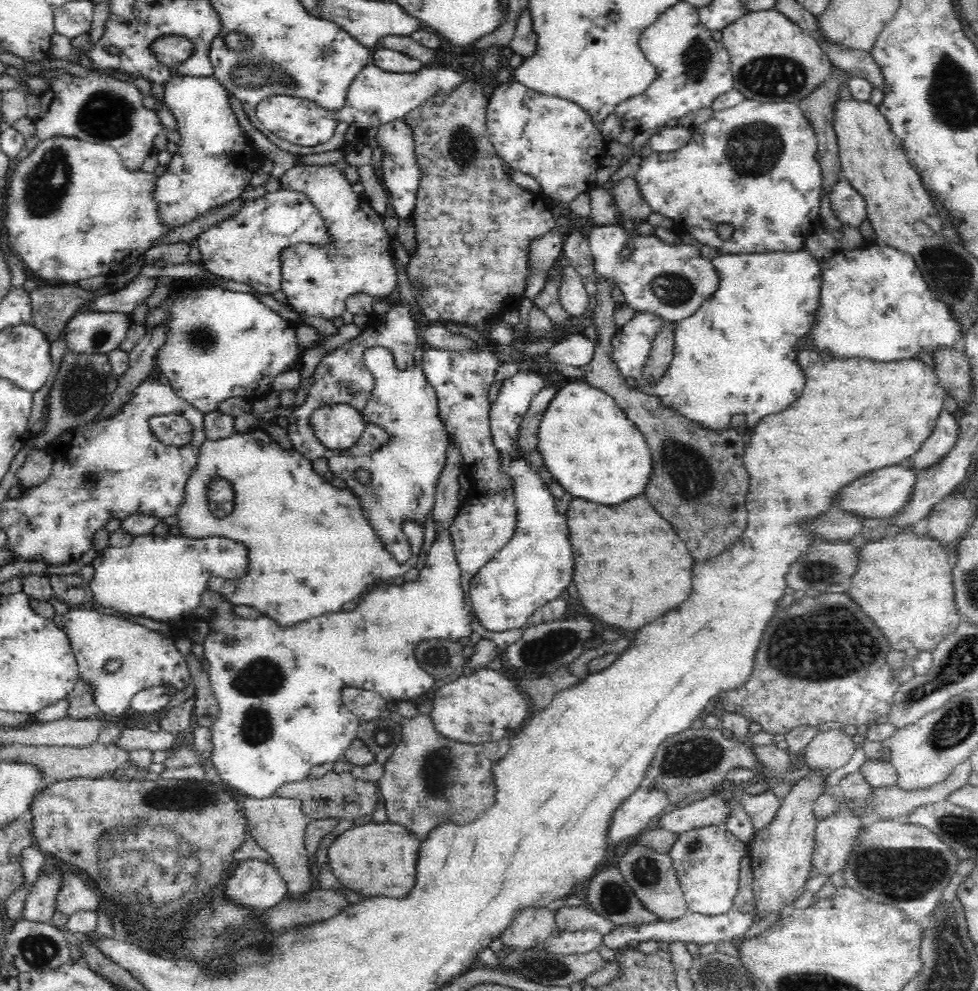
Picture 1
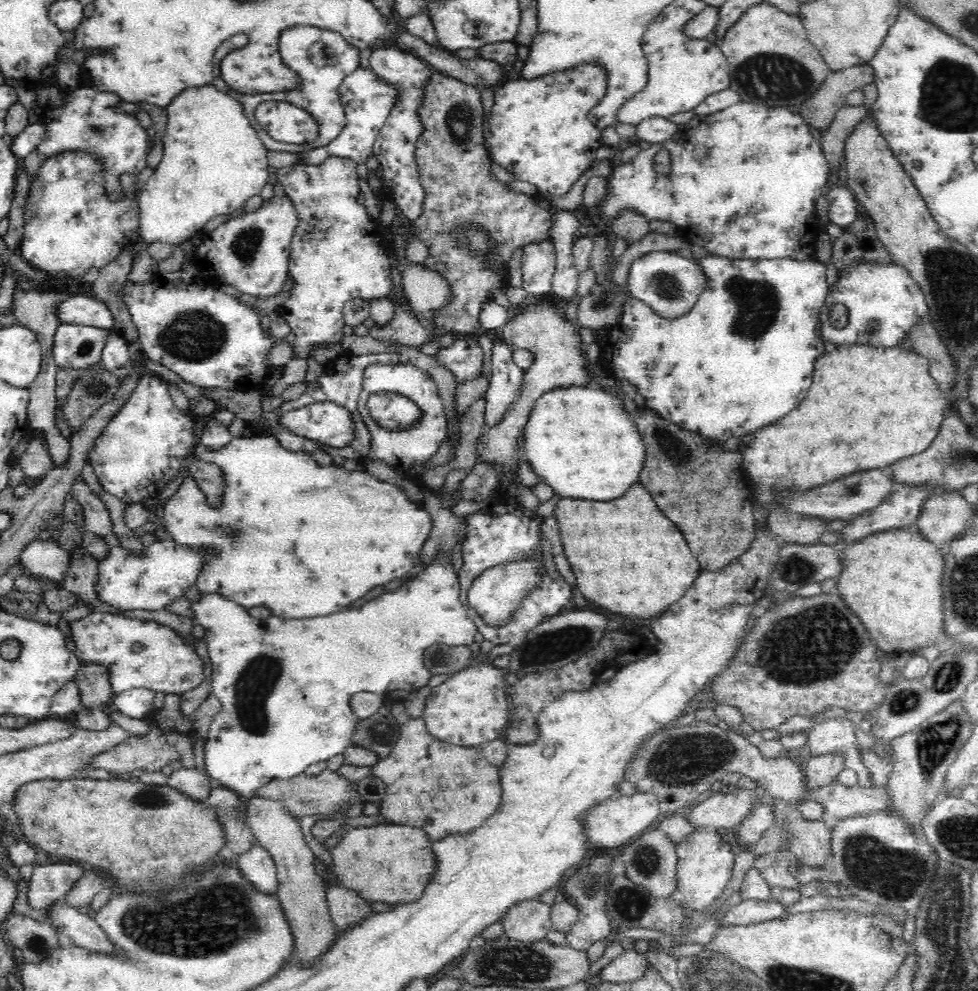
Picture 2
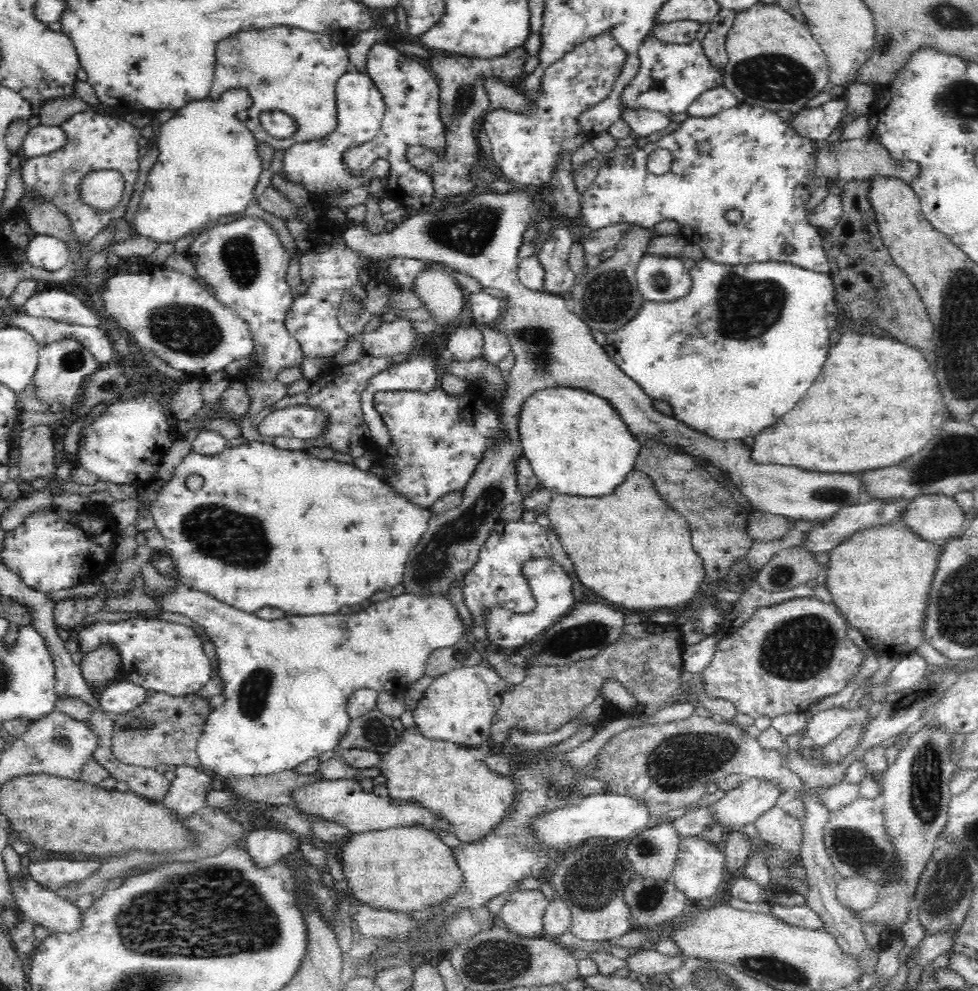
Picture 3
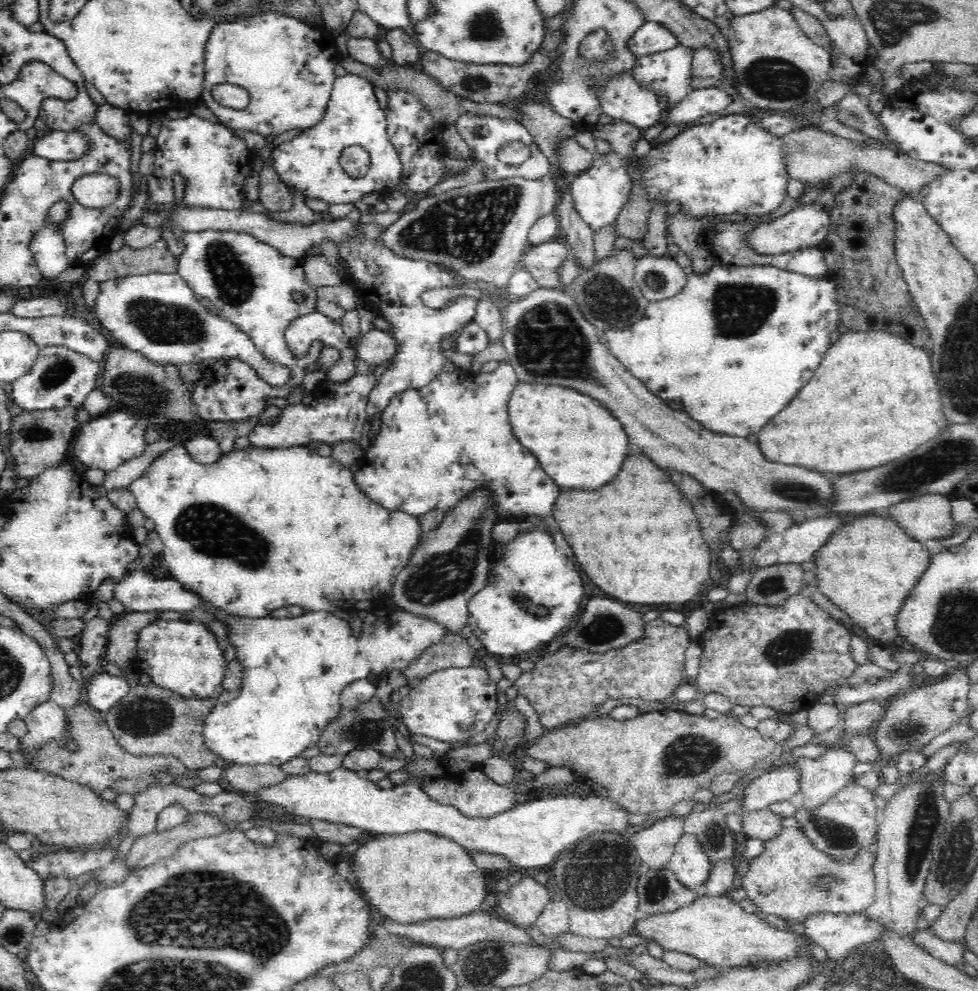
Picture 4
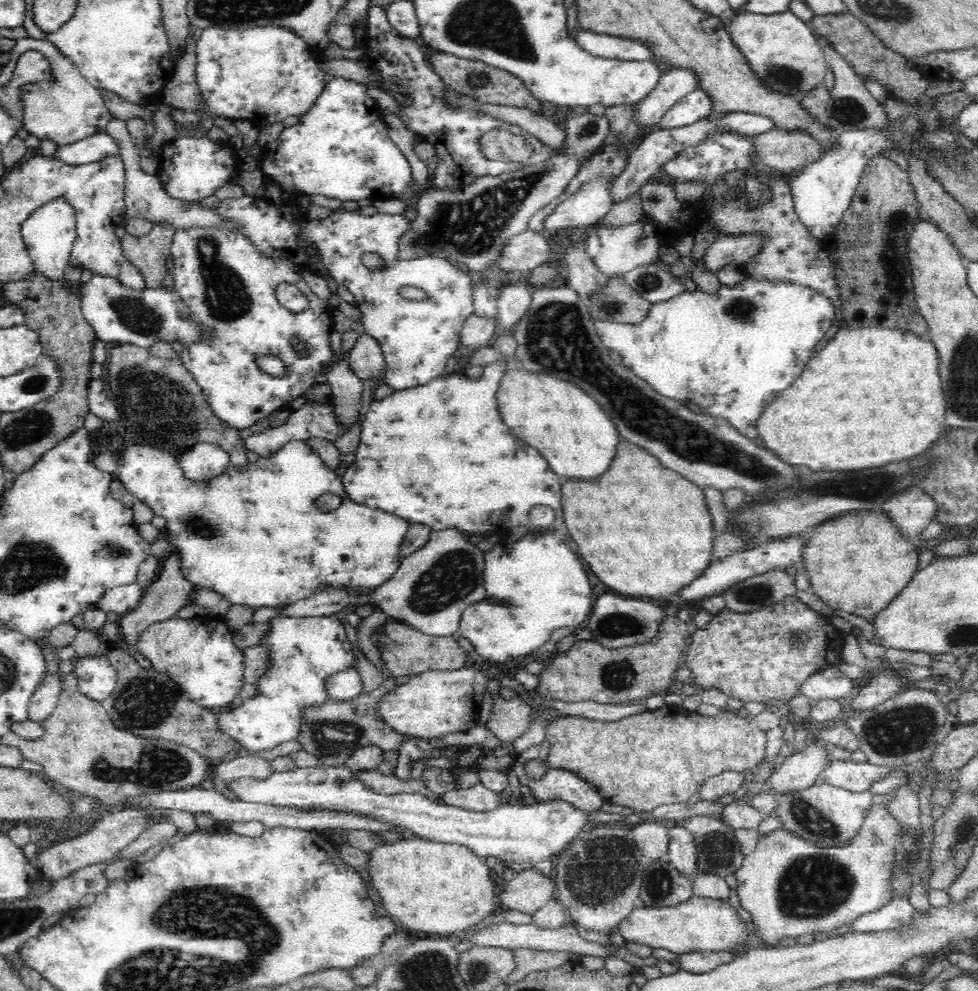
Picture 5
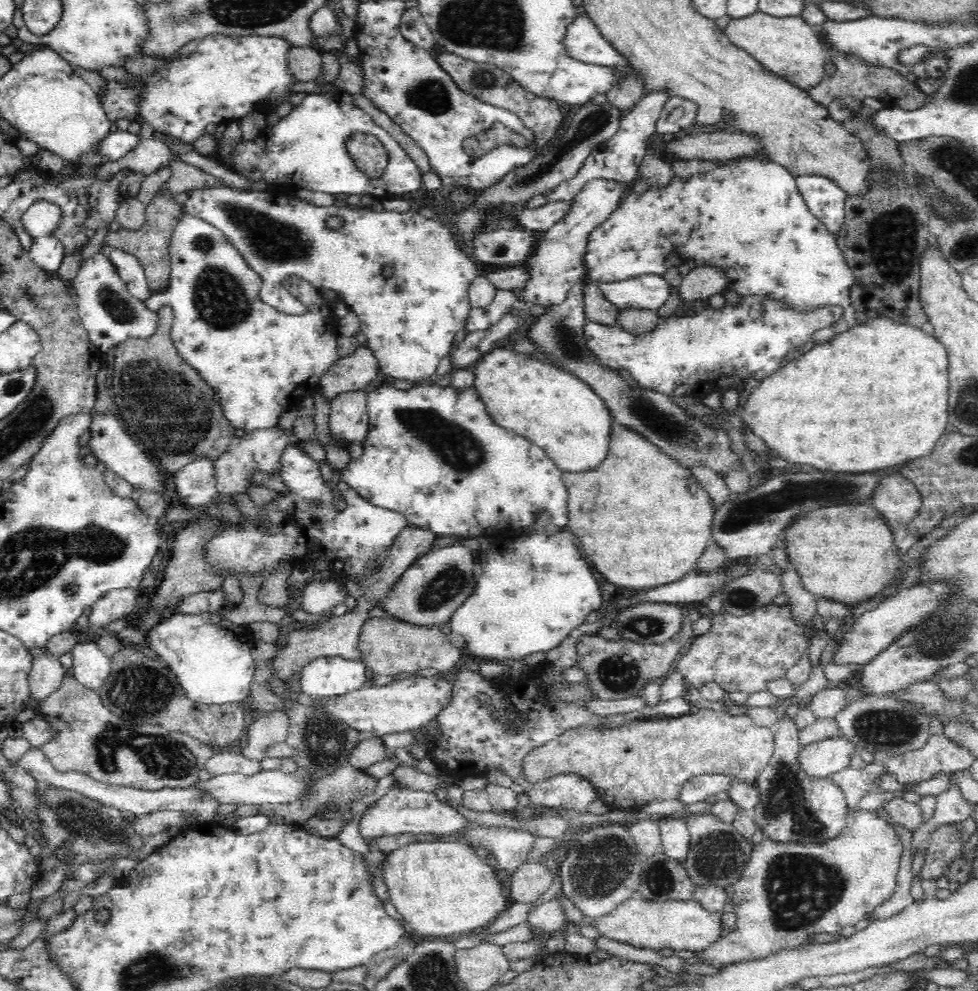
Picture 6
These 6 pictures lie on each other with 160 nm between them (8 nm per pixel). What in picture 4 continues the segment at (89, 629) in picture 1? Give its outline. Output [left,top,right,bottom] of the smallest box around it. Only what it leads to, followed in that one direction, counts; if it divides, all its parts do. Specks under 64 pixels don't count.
[132,619,228,701]

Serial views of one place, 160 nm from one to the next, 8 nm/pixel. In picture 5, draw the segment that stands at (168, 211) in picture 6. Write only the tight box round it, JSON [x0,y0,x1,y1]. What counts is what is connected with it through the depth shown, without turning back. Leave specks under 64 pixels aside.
[121,224,176,285]

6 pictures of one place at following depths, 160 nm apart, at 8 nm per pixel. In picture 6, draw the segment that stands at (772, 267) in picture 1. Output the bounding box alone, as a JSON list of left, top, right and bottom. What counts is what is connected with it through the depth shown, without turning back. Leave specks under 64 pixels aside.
[584,296,840,400]

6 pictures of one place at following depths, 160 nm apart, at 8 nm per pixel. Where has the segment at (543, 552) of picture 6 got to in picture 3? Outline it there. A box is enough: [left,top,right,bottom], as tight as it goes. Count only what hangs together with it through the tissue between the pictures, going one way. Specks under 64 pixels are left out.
[486,558,574,648]

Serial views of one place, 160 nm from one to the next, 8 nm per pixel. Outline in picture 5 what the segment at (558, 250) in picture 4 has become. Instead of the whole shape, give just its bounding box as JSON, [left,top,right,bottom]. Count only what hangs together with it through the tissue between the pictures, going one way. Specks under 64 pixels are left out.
[495,228,551,275]

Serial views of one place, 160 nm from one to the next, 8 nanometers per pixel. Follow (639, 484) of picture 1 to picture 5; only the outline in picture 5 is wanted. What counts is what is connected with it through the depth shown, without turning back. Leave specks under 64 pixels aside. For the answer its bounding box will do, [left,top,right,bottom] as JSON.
[496,363,622,480]

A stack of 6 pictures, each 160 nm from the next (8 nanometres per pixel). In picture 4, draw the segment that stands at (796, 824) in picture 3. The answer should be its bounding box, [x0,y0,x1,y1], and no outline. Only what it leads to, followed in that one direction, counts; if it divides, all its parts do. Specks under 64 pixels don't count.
[740,809,782,840]

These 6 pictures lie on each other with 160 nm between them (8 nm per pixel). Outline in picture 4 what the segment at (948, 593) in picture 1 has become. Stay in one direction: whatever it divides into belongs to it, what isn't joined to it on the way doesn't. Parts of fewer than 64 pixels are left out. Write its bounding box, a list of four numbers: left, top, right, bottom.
[814,515,930,646]

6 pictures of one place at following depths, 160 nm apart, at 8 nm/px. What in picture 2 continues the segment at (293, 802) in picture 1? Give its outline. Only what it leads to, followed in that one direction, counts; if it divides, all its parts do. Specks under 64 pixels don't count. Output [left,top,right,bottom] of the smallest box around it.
[245,797,338,965]

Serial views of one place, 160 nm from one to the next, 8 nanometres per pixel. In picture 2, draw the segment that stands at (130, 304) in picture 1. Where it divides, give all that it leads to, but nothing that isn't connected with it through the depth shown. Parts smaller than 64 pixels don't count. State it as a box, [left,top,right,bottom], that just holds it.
[57,294,114,329]

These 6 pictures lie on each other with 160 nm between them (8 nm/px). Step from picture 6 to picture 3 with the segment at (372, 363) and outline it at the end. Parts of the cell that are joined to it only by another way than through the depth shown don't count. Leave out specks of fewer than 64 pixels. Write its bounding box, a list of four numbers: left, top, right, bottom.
[362,317,420,357]

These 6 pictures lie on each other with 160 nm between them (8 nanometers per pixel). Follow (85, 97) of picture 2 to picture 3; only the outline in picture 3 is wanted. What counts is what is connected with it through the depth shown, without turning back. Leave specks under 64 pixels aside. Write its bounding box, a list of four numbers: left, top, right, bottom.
[21,110,143,244]

